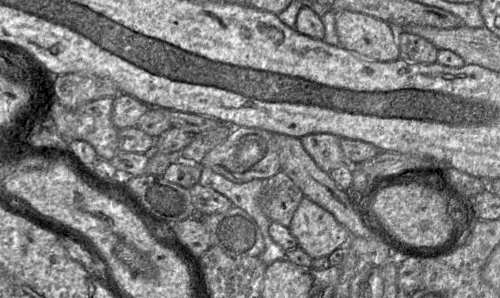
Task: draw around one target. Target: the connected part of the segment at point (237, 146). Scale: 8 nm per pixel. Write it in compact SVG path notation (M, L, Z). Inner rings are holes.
M234 127L229 136L202 159L200 166L208 167L234 183L245 183L254 179L267 180L281 171L277 152L276 134L249 127Z

